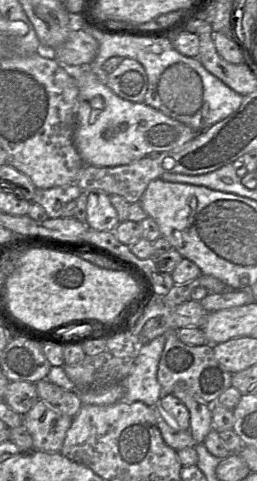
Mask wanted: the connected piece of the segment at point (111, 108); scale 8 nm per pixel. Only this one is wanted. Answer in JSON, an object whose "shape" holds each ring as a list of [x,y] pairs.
{"shape":[[[89,66],[66,68],[79,89],[74,145],[84,165],[127,165],[148,155],[181,147],[197,135],[187,125],[143,102],[134,103],[117,96],[106,85],[105,78],[92,72]]]}

